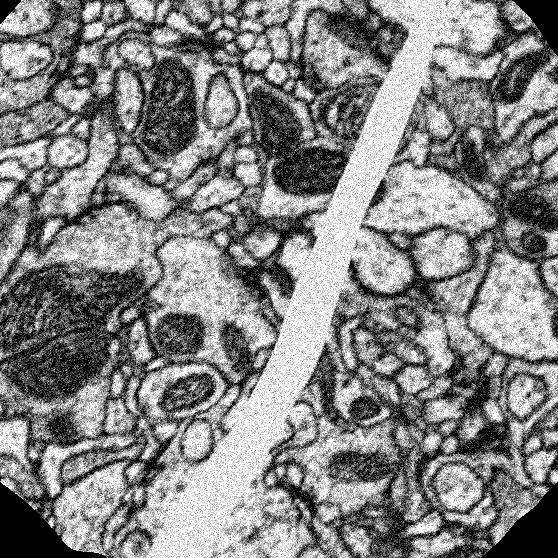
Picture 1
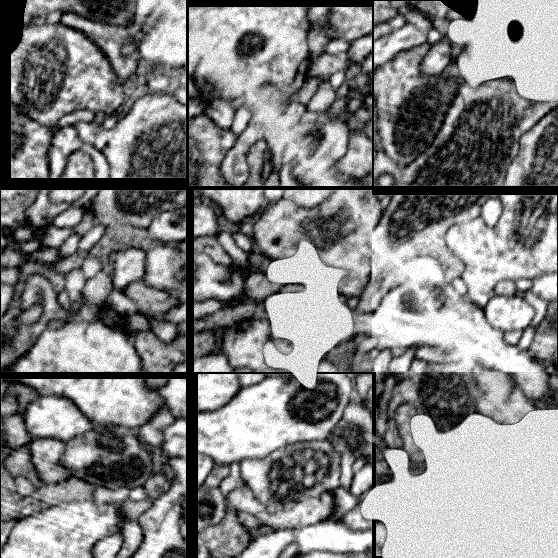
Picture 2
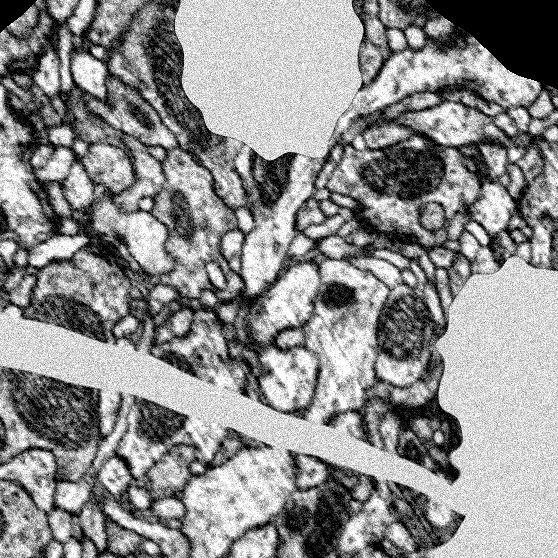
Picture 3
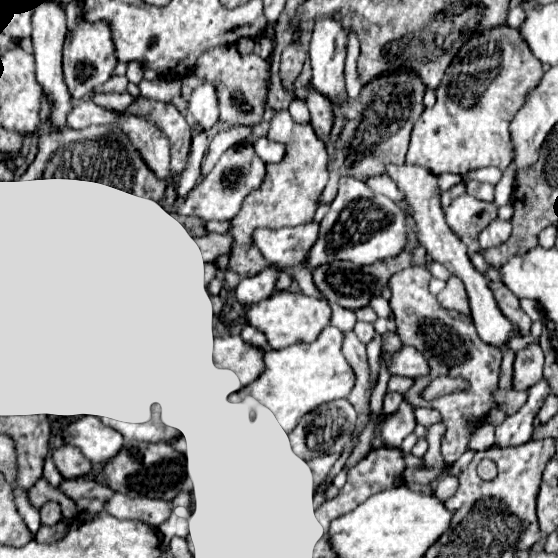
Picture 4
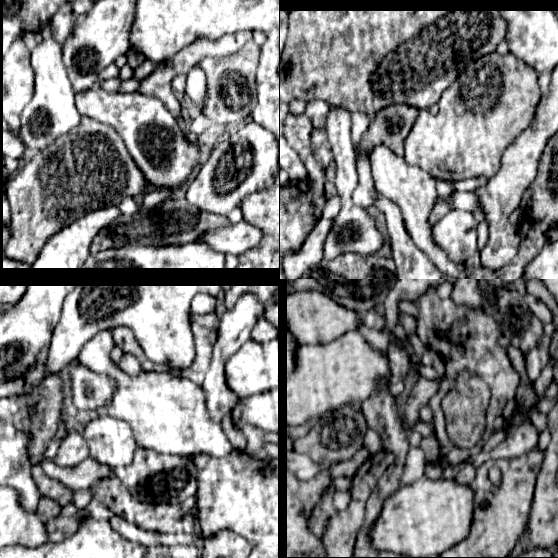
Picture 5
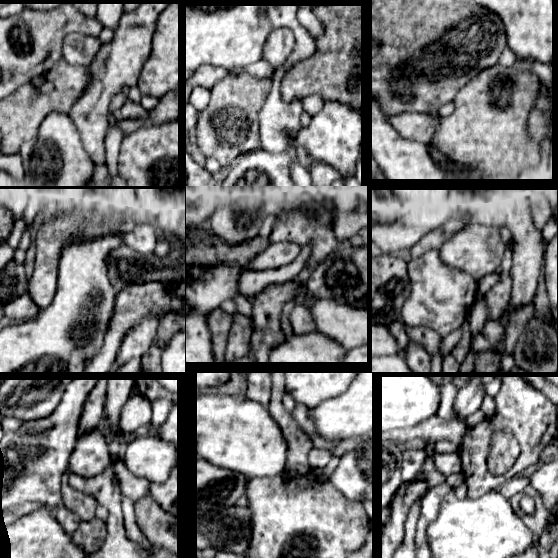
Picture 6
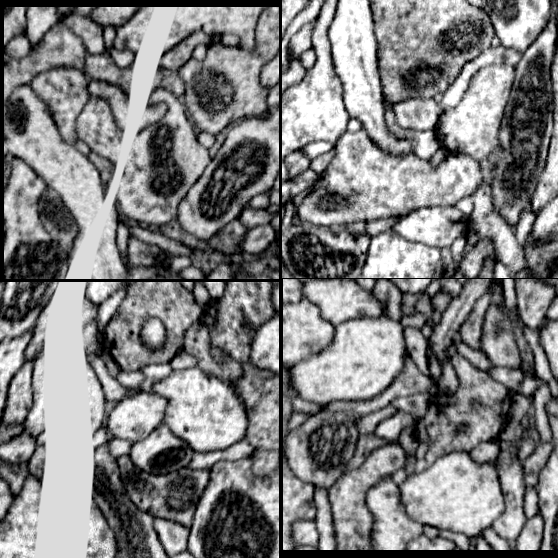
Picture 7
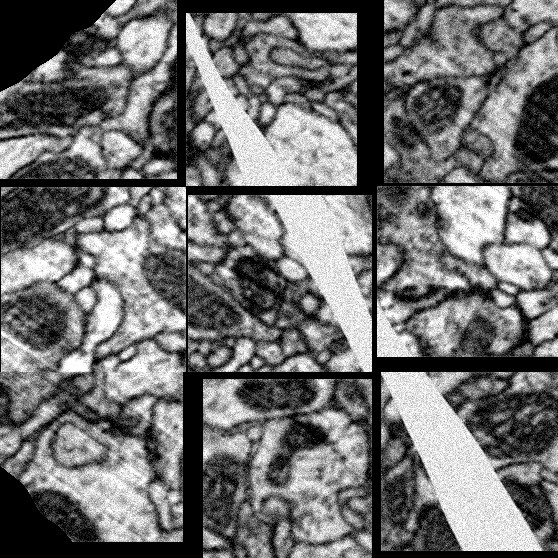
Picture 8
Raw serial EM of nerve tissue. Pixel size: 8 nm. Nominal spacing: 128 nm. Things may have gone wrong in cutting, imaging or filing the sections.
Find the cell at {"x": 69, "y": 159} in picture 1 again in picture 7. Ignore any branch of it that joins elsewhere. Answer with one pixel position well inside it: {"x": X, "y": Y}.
{"x": 437, "y": 228}

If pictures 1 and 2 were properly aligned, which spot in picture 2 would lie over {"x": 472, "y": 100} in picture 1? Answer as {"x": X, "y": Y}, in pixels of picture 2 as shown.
{"x": 215, "y": 536}

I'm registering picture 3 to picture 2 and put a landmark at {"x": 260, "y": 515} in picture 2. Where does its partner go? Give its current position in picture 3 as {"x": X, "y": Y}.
{"x": 423, "y": 394}

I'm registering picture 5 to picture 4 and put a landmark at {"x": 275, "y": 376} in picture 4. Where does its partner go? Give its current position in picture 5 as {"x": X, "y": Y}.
{"x": 273, "y": 382}

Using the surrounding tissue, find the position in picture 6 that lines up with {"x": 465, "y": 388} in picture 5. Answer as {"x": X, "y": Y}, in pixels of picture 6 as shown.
{"x": 498, "y": 412}

